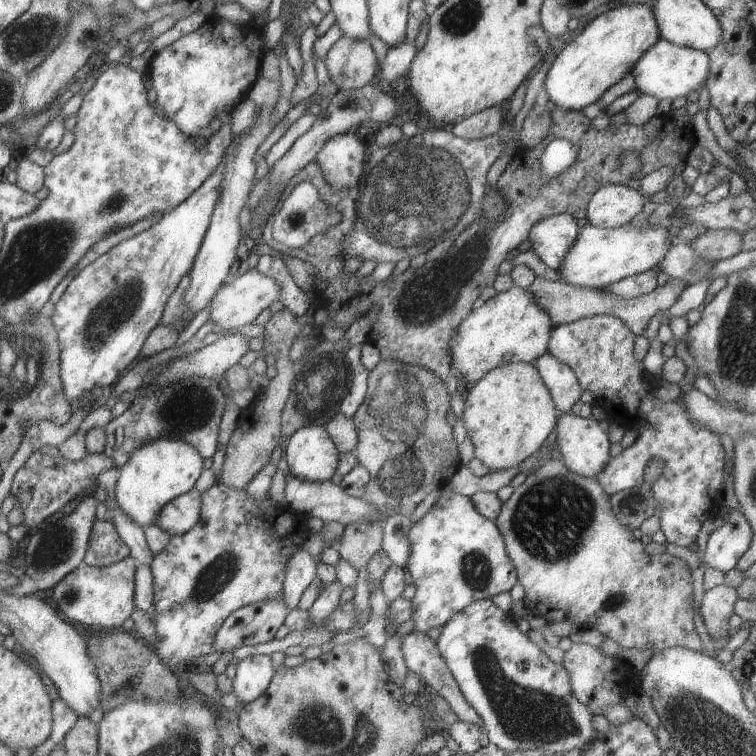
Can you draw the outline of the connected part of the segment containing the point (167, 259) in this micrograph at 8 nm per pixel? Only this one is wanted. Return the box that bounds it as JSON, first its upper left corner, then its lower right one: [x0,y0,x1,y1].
[50,96,257,405]

